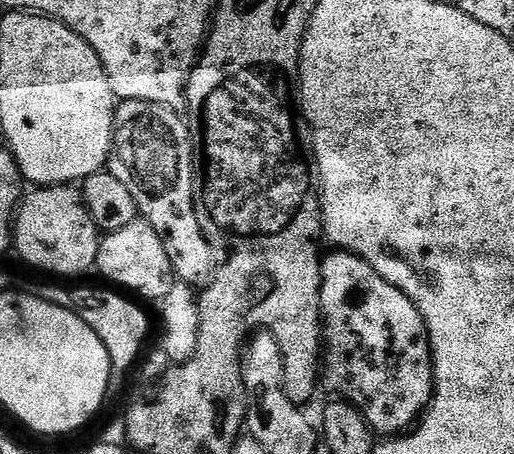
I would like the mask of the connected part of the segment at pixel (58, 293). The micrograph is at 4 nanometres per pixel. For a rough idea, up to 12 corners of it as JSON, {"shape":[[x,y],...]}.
{"shape":[[49,286],[103,340],[115,396],[142,357],[149,318],[113,288]]}

